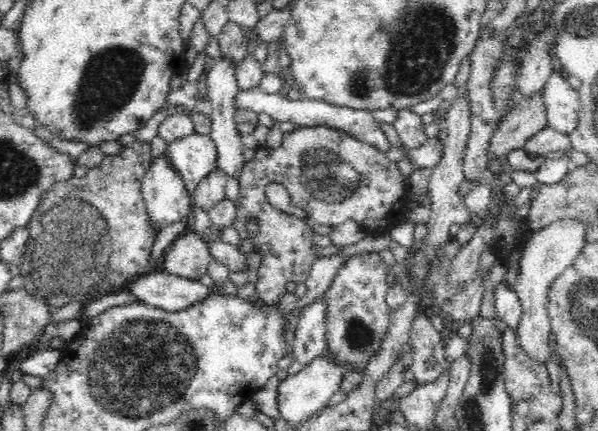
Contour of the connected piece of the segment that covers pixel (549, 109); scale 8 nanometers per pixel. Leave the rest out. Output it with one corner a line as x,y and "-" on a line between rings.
558,68
550,74
544,91
544,105
548,125
556,131
570,134
578,124
581,110
579,90
575,90
567,81
567,76

